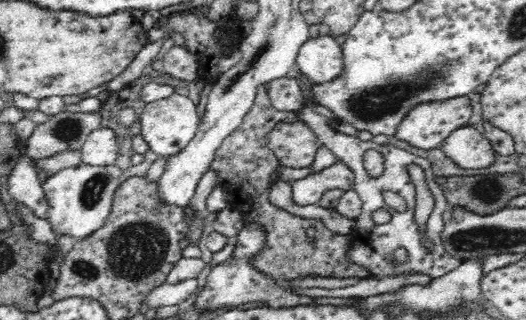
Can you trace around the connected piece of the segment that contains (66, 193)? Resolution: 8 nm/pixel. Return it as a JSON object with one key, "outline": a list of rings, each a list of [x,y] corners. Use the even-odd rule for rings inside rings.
{"outline":[[[81,164],[77,169],[57,171],[49,183],[43,187],[44,198],[48,203],[46,217],[57,237],[66,237],[73,243],[85,241],[105,225],[110,216],[112,201],[117,186],[121,183],[122,170],[117,165],[111,167],[93,167]]]}

